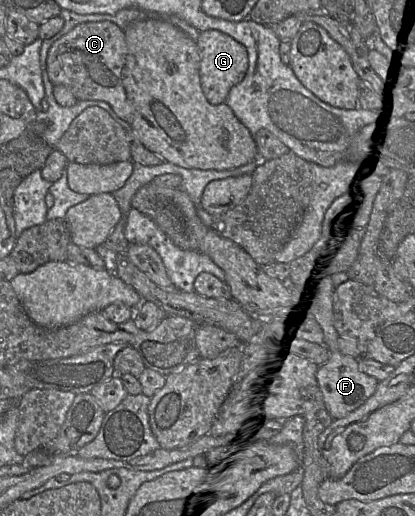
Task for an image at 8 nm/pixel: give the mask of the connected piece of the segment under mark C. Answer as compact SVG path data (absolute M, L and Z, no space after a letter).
M110 21L76 25L49 48L46 69L51 83L66 86L79 101L102 100L131 124L133 111L123 85L126 41L124 30Z

